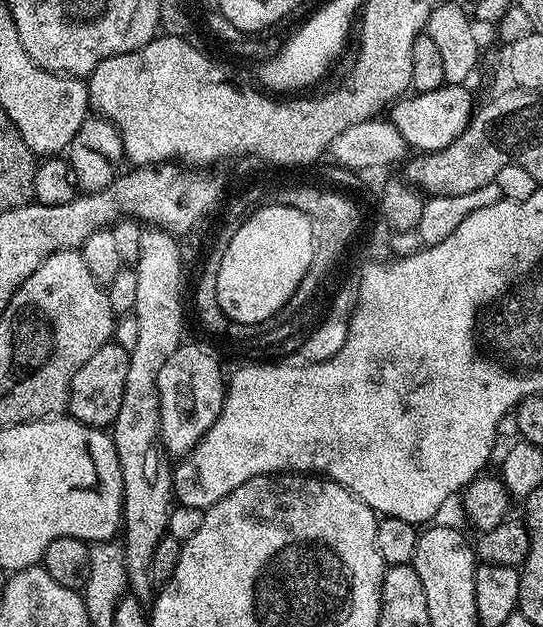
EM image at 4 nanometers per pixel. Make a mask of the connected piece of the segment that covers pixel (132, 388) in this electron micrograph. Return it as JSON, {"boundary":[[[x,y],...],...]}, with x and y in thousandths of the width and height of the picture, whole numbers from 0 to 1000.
{"boundary":[[[289,365],[263,367],[258,378],[258,397],[250,415],[250,486],[245,493],[247,510],[258,525],[256,534],[250,536],[250,550],[239,563],[236,576],[236,608],[228,608],[228,640],[221,640],[221,659],[214,659],[214,671],[206,678],[206,699],[214,710],[214,722],[221,729],[221,761],[225,762],[225,831],[221,842],[221,866],[228,874],[228,890],[232,893],[232,919],[239,928],[236,938],[238,947],[249,949],[263,965],[274,963],[280,955],[280,931],[276,928],[276,903],[280,901],[280,882],[287,876],[287,869],[295,869],[295,863],[309,852],[309,831],[313,818],[322,807],[320,793],[320,753],[317,750],[315,727],[306,724],[306,715],[298,710],[295,697],[295,633],[291,632],[291,603],[295,601],[295,589],[302,589],[302,576],[309,576],[309,569],[317,569],[317,563],[324,563],[324,557],[335,552],[339,536],[335,536],[335,400],[328,396],[330,383],[315,375],[311,368],[293,368]]]}

